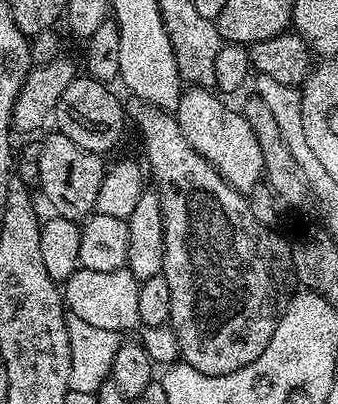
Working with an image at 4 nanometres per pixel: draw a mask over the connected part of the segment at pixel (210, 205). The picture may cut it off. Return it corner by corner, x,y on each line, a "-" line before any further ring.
134,102
131,108
129,105
128,116
132,124
138,127
139,134
142,135
142,148
146,151
146,160
150,163
150,172
154,175
155,185
153,184
153,187
160,198
160,210
162,211
162,221
164,222
164,266
162,267
162,275
166,277
168,290
172,293
168,328
174,331
174,340
178,343
179,354
182,355
179,357
188,366
192,366
204,374
227,376
244,366
248,366
248,362
256,362
256,358
260,358
260,354
264,354
268,342
272,342
272,334
276,334
276,326
280,322
280,318
285,314
286,307
290,305
290,301
295,295
296,281
294,278
294,267
292,266
292,254
290,253
291,241
289,239
285,240
282,236
277,236
273,232
275,229
263,222
260,219
259,213
257,216
250,209
250,204
246,201
249,199
243,193
235,190
206,159
200,154
196,154
196,150
192,148
188,138
184,138
177,119
171,113
153,108
151,104

